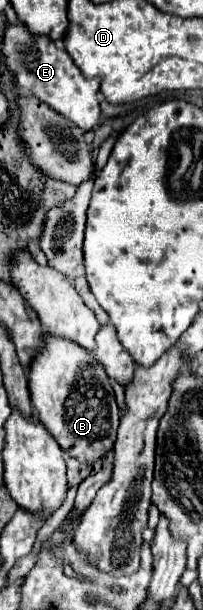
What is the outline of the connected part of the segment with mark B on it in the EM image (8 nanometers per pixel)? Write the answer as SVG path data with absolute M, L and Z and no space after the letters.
M44 335L44 337L46 337L46 347L38 357L34 357L28 369L28 387L38 419L42 421L42 425L46 425L46 429L50 429L50 435L58 441L58 445L68 457L90 465L102 461L114 447L116 431L120 423L120 407L114 399L110 377L106 375L102 365L96 363L94 355L82 349L80 345L52 335Z

